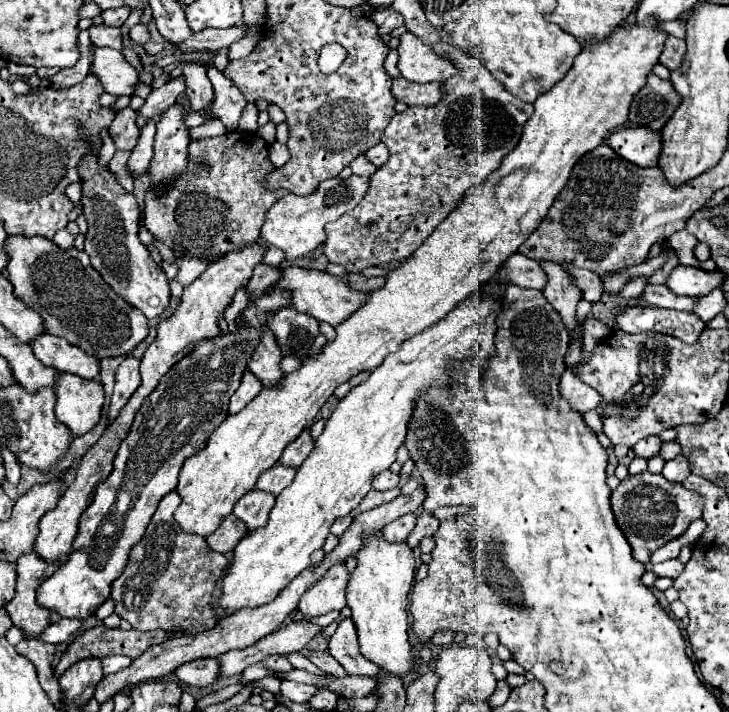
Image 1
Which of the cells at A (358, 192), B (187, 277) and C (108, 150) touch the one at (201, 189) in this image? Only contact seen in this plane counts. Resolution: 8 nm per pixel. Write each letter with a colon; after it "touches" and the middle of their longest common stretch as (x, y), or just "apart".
A: touches (267, 213)
B: touches (198, 256)
C: apart

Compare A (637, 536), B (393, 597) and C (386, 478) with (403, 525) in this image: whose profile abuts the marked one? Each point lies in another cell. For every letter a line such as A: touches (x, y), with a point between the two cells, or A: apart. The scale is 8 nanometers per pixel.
A: apart
B: touches (390, 540)
C: apart

